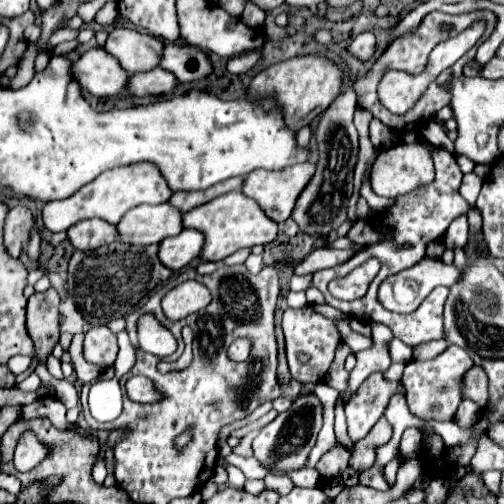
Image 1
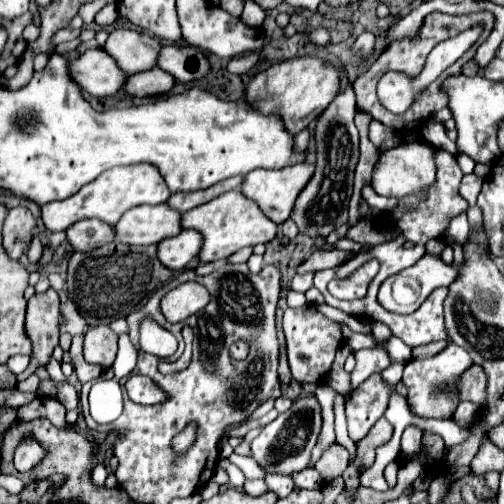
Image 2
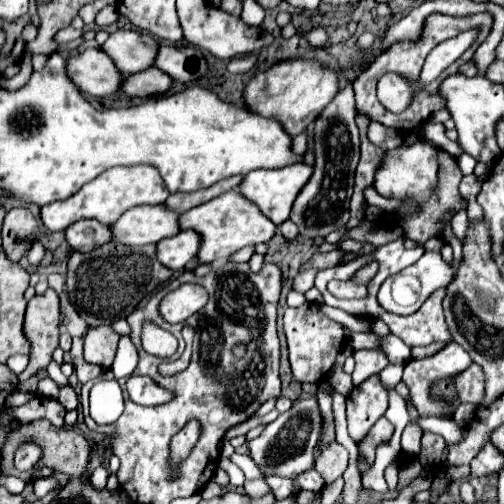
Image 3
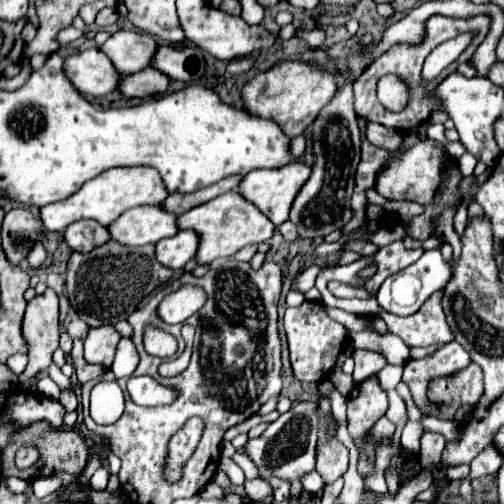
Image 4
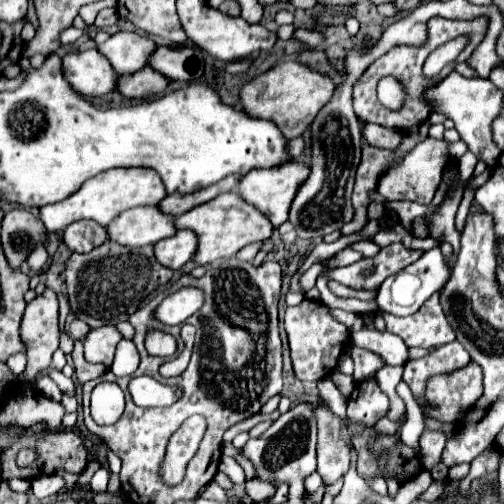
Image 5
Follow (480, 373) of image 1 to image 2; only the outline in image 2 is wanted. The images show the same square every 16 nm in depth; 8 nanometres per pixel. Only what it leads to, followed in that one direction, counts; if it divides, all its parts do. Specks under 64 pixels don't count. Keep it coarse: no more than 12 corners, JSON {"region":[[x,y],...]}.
{"region":[[468,368],[460,378],[460,398],[478,406],[486,400],[482,368]]}

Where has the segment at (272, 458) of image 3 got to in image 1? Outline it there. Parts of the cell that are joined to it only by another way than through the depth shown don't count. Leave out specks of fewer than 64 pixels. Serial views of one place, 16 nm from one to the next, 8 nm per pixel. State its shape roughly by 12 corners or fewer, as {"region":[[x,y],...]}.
{"region":[[316,394],[298,396],[254,438],[268,468],[298,470],[322,428]]}

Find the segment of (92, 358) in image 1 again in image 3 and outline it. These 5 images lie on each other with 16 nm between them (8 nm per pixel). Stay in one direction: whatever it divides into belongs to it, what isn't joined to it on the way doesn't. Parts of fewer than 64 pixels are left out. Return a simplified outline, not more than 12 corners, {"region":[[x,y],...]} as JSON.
{"region":[[110,326],[90,328],[84,358],[110,368],[118,334]]}

